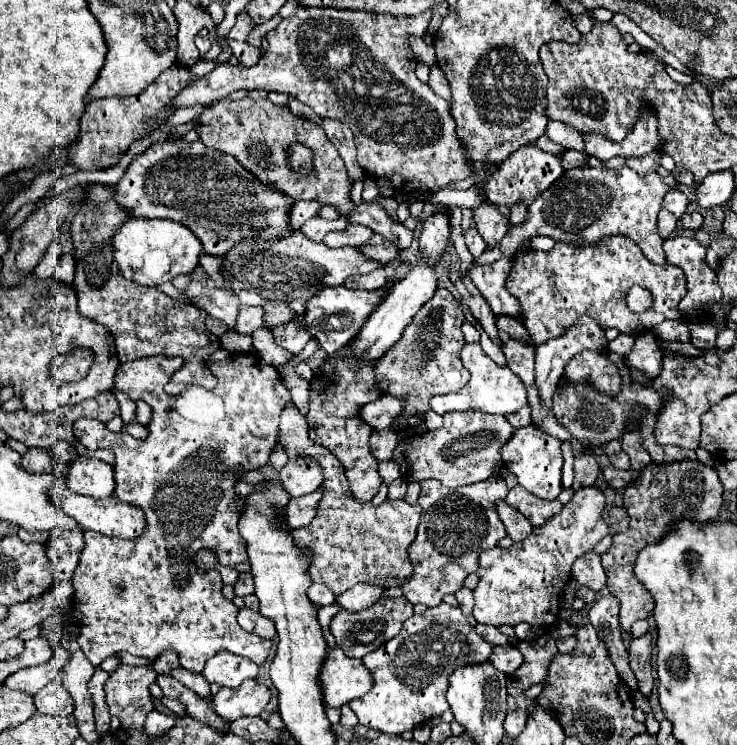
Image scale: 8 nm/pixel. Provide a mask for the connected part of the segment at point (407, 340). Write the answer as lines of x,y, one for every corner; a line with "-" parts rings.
437,289
435,297
431,301
427,301
427,305
423,305
423,309
419,309
419,313
415,315
415,321
411,321
411,325
407,325
407,329
403,331
403,337
379,359
379,369
375,369
375,371
379,373
379,381
383,381
383,389
387,389
387,393
391,393
395,397
407,397
407,405
401,415
403,427
409,427
417,419
423,419
423,415
429,411
429,399
433,395
453,391
451,383
463,383
463,385
467,383
469,373
463,367
463,363
459,361
459,349
465,345
463,333
461,333
463,321
465,321
465,315
463,315
461,303
451,295
451,291

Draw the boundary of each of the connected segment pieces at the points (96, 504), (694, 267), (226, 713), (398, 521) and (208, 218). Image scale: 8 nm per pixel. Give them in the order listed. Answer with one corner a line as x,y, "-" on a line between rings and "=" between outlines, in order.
59,483
59,485
51,487
49,499
53,505
61,507
63,513
73,517
83,529
91,529
91,531
97,531
97,533
103,533
109,537
121,537
121,539
137,537
137,533
141,533
145,529
143,511
139,507
129,505
129,503
121,503
115,497
95,499
95,497
87,497
87,495
77,495
77,493
71,493
63,483
=
673,235
665,239
663,247
667,253
667,263
681,267
687,277
687,295
679,301
681,318
693,321
707,320
711,307
721,301
721,287
717,285
717,273
705,263
705,247
697,239
685,235
=
255,679
243,681
237,689
221,689
211,697
213,711
225,721
235,721
239,717
257,717
265,711
269,699
269,689
=
289,403
281,415
279,425
279,443
289,459
307,457
315,465
321,467
323,473
323,497
317,503
317,513
313,521
293,531
293,539
297,547
305,547
309,551
309,559
313,561
309,567
309,575
315,583
327,585
335,595
345,593
357,583
381,585
383,589
401,587
411,575
413,565
409,561
407,549
417,535
417,525
421,517
419,505
409,505
403,499
373,505
359,503
351,497
347,489
347,479
343,477
343,465
323,447
313,445
307,437
307,419
299,413
299,409
=
185,139
179,141
163,141
153,143
141,155
137,155
125,169
125,175
115,185
115,201
123,209
131,213
131,217
141,219
173,219
189,227
195,237
201,241
203,251
207,255
223,255
233,245
237,245
243,237
261,237
261,241
269,241
275,237
283,237
289,227
289,207
293,201
275,193
275,189
267,189
257,177
251,177
247,169
235,163
233,157
225,153
215,153
201,145
201,141
187,143

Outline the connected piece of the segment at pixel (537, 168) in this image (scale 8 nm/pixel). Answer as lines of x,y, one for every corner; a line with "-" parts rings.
523,145
523,149
511,153
501,163
501,167
491,175
491,179
487,179
485,197
497,207
505,207
505,205
511,205
515,201
525,201
529,205
531,201
535,201
535,197
539,193
543,193
561,175
563,175
563,167
561,167
559,155
545,153
535,145

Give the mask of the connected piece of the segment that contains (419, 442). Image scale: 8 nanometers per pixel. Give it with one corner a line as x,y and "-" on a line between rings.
461,411
443,415
443,427
437,431
425,431
423,435
413,433
411,441
399,441
393,451
393,461
399,463
401,475
407,481
437,479
441,485
455,489
485,481
499,473
503,467
501,447
511,439
513,431
503,415
487,415
479,411

